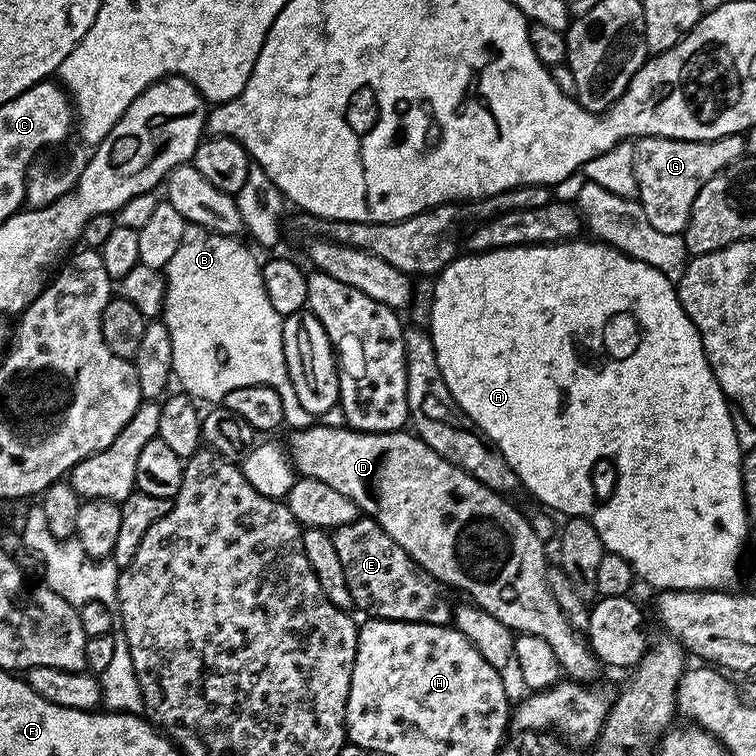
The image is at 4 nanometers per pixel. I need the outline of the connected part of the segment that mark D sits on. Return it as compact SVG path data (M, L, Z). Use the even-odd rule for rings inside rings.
M312 422L309 428L293 434L292 441L286 444L286 453L291 467L300 476L326 482L326 486L353 500L365 517L377 520L382 530L386 530L386 534L390 534L390 538L394 538L394 542L398 542L398 546L402 546L402 550L406 550L406 554L410 554L410 558L414 558L414 562L433 580L465 592L471 603L494 614L498 622L510 626L513 632L546 638L546 642L554 646L554 654L565 677L577 682L592 682L602 671L602 665L585 637L572 629L566 614L562 614L558 602L554 602L554 594L550 594L546 582L550 561L544 557L545 541L538 538L531 519L527 515L524 517L508 501L511 499L490 490L464 469L446 462L446 458L430 450L426 442L408 430L356 432L347 426Z

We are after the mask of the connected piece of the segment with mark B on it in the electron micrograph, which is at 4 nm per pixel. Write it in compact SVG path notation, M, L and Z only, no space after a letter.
M189 224L182 234L182 246L178 246L174 258L170 258L166 275L166 302L164 303L164 325L170 330L174 346L172 371L175 379L187 395L197 401L223 401L230 390L238 386L270 386L282 398L284 424L290 426L301 415L298 394L290 382L286 366L284 339L282 330L284 321L274 310L270 298L266 298L266 286L260 273L262 264L250 249L244 248L243 239L235 236L223 236L206 230L197 224Z

